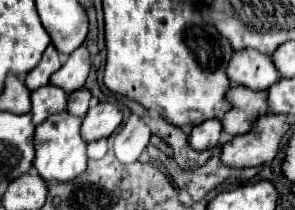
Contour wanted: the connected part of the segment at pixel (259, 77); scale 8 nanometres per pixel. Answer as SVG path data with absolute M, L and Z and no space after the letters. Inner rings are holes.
M241 49L235 51L229 67L227 77L235 85L247 85L255 91L267 91L275 81L279 81L279 71L273 63L273 57L261 53L257 49Z

